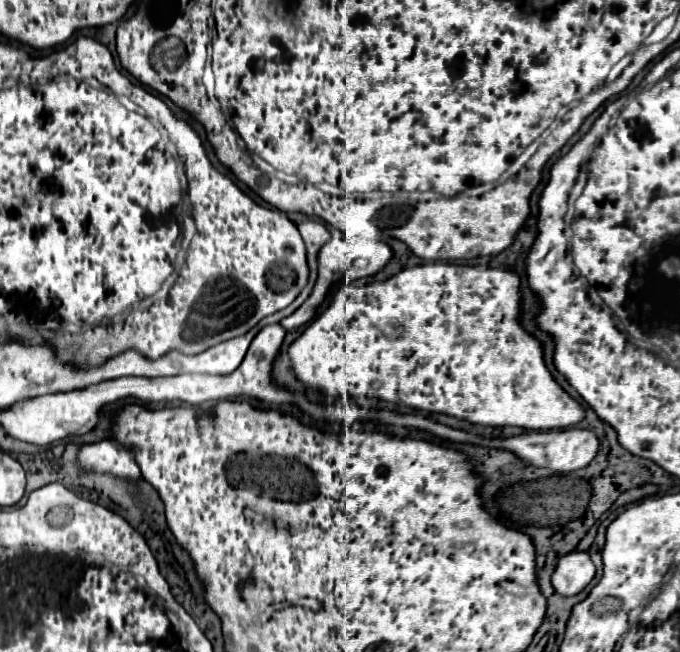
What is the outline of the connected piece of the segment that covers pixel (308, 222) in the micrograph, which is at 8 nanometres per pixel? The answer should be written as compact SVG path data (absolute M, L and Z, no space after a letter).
M304 218L302 222L298 222L298 230L300 230L302 240L304 240L304 244L306 244L308 264L310 264L312 270L314 270L314 266L316 266L316 254L318 254L318 250L328 242L330 232L326 230L326 226L324 226L322 222L312 220L312 218Z

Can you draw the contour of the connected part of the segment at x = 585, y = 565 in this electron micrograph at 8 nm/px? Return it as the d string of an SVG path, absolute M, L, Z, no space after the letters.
M570 552L560 558L552 574L552 586L562 596L576 596L590 584L594 574L596 568L588 552Z

